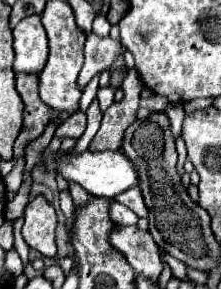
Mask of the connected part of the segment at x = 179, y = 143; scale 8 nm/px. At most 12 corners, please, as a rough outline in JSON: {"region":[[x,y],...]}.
{"region":[[179,136],[176,141],[178,153],[177,170],[182,177],[187,158],[185,142]]}

